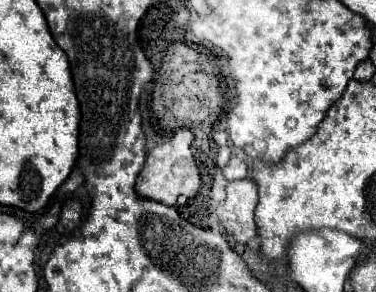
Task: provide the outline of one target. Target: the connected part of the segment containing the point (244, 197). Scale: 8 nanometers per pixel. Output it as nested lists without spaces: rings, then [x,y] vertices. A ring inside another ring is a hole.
[[[252,179],[230,181],[226,185],[226,193],[226,203],[218,209],[220,221],[238,243],[248,243],[258,233],[254,221],[254,209],[258,205],[258,185]]]

